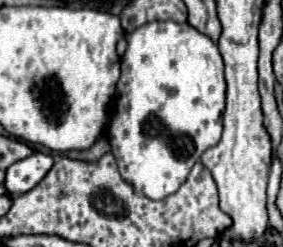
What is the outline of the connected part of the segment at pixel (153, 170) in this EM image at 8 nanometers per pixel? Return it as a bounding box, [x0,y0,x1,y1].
[106,21,226,199]

